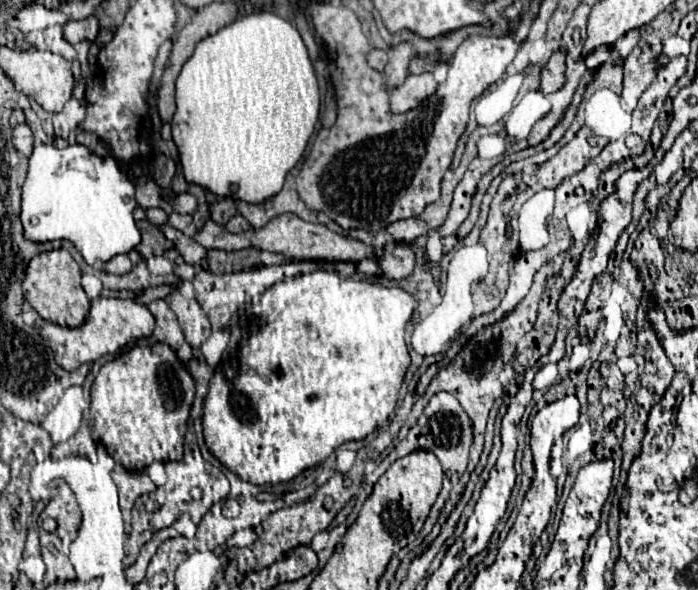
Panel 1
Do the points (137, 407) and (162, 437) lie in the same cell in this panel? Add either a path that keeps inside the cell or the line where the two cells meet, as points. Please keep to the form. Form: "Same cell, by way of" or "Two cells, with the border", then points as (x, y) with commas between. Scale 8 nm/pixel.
Same cell, by way of (156, 415)

